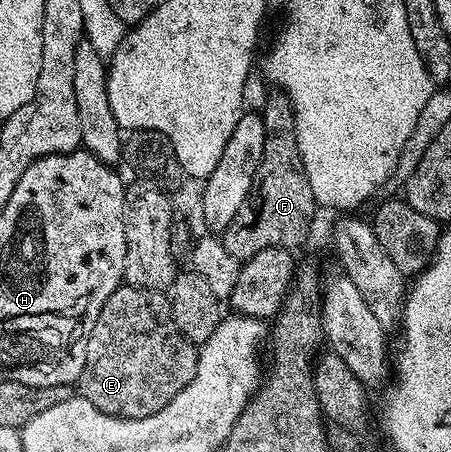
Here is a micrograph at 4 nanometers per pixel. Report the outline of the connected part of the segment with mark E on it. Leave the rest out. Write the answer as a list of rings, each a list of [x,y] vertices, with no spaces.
[[[121,283],[114,294],[106,298],[106,306],[98,310],[98,322],[94,322],[94,330],[90,330],[78,392],[98,406],[98,410],[111,416],[146,418],[158,414],[158,410],[162,410],[178,390],[190,386],[190,378],[194,378],[194,370],[198,370],[199,357],[197,345],[188,340],[172,321],[172,301],[164,292]]]

